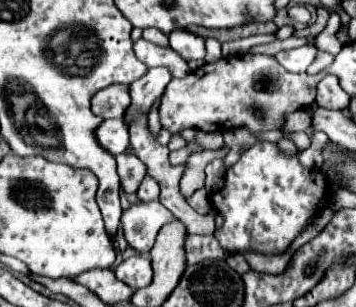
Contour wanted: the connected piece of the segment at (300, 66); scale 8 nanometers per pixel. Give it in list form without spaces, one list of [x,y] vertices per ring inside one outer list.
[[[304,45],[292,51],[282,51],[276,55],[276,61],[286,67],[292,73],[304,73],[308,69],[308,65],[316,59],[318,49],[314,45]]]

